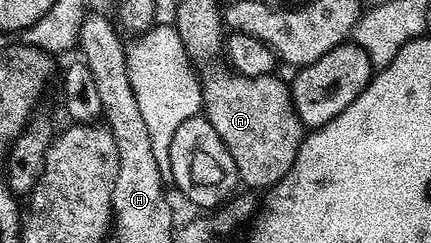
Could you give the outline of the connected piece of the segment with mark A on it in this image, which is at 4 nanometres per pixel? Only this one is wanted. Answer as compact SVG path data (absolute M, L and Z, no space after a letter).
M208 68L202 75L203 115L234 158L243 187L273 188L294 166L300 142L306 135L292 105L289 85L278 77L242 76L220 68Z

